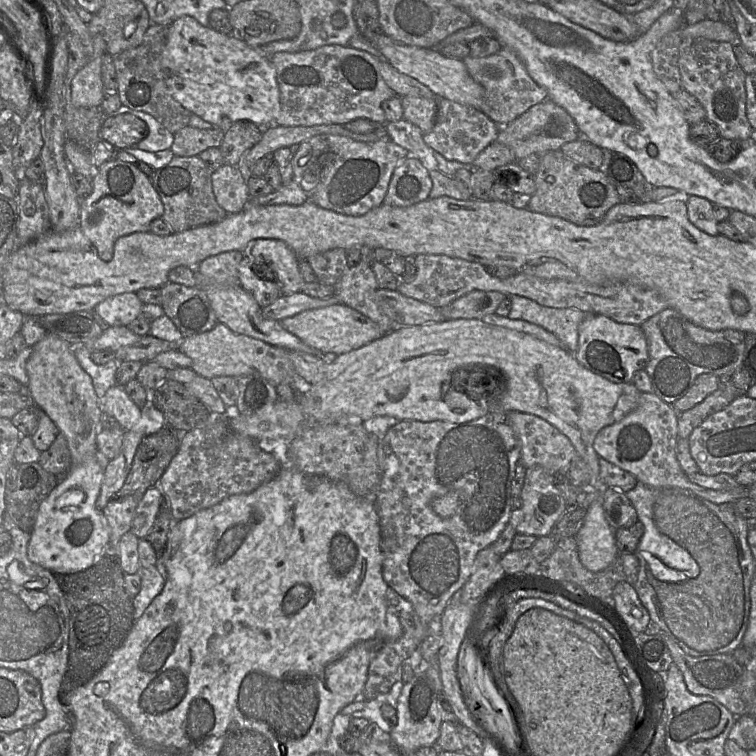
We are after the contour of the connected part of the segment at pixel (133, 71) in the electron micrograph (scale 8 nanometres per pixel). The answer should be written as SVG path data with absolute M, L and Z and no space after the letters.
M151 24L142 43L112 56L117 76L117 93L121 104L153 116L169 132L175 134L189 126L192 112L177 102L168 89L161 69L161 56L167 42L169 25Z

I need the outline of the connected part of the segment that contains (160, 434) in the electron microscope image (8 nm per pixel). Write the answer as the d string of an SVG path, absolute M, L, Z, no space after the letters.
M166 424L157 432L144 436L136 449L123 486L112 499L125 496L141 499L160 480L177 454L180 442L175 436L175 429Z

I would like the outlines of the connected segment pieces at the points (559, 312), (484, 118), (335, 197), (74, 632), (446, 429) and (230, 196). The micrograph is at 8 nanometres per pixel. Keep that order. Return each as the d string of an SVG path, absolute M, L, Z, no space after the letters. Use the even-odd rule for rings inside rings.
M511 295L510 319L521 319L553 333L571 353L579 344L579 325L589 316L575 308L552 308L519 295Z
M441 98L438 99L435 124L430 132L423 135L423 140L429 148L437 151L447 160L471 166L478 155L497 139L500 128L481 110Z
M316 135L301 142L297 152L293 155L293 180L301 186L305 171L316 163L320 164L320 180L317 186L309 193L310 199L308 202L313 202L323 209L339 214L362 216L383 204L395 168L408 156L410 156L409 152L393 142L388 136L375 142L363 142L340 135Z
M112 547L107 552L104 548L95 563L85 570L51 572L69 611L68 663L59 688L59 699L68 709L74 693L98 675L127 638L135 623L134 605L125 586L120 558Z
M491 411L482 417L466 423L454 423L443 420L431 422L402 420L392 426L381 440L383 447L383 457L381 457L382 477L376 495L375 508L380 521L381 549L383 552L382 576L387 585L411 605L415 612L415 627L413 632L403 633L398 639L384 643L372 658L367 671L367 678L361 692L361 698L364 700L374 699L380 694L386 694L390 691L393 684L397 681L397 671L400 672L403 661L409 658L420 646L421 642L432 629L432 625L438 620L453 598L453 595L464 586L470 577L477 553L492 545L510 521L511 512L513 510L512 480L516 467L520 463L521 446L512 427L507 423L506 414L507 413L503 411ZM450 492L457 492L459 494L460 504L452 517L442 518L433 511L431 502L433 499L444 496Z
M224 164L211 177L215 199L227 214L237 214L247 206L250 195L242 168Z

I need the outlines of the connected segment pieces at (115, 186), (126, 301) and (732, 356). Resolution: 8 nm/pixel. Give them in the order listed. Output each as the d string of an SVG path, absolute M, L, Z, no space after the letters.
M113 159L97 168L93 191L80 201L79 228L103 261L113 257L115 241L135 232L149 232L149 225L164 213L163 203L150 178L134 165Z
M128 292L112 296L99 303L94 311L104 320L106 326L125 326L141 314L143 302L136 293Z
M666 308L640 325L648 343L649 360L645 367L653 393L672 405L701 374L721 377L743 366L745 332L733 329L712 331L697 326L673 308Z

